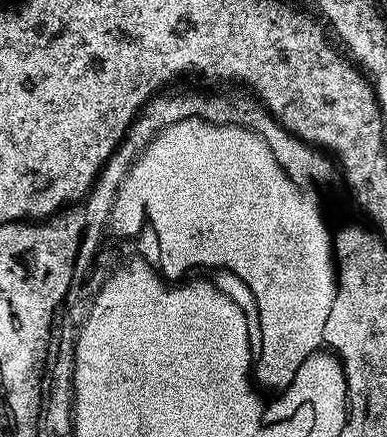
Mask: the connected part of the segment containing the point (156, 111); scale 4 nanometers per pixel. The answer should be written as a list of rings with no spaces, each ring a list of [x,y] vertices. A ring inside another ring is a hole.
[[[159,95],[146,102],[146,106],[142,108],[142,112],[130,124],[130,129],[127,131],[125,139],[118,144],[118,150],[131,153],[133,157],[137,158],[142,149],[150,144],[150,140],[166,128],[168,121],[169,123],[180,123],[189,117],[206,119],[214,115],[210,114],[214,112],[218,112],[222,116],[219,118],[229,119],[233,124],[245,125],[253,129],[254,132],[263,135],[269,134],[269,129],[272,127],[275,128],[276,125],[274,118],[267,113],[266,109],[257,100],[254,100],[251,96],[245,96],[236,98],[234,105],[229,105],[222,97],[178,97],[175,101],[169,101],[166,95]]]

